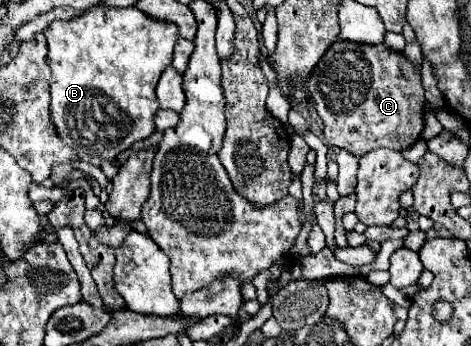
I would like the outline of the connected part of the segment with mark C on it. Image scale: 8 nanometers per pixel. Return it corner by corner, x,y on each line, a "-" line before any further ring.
339,39
301,83
323,121
327,143
333,147
361,157
377,147
405,151
421,137
425,125
421,73
413,69
403,53
387,45
353,45

